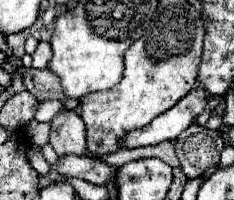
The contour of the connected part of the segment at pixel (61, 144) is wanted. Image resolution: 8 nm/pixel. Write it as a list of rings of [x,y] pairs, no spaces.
[[[61,110],[51,120],[51,136],[49,144],[57,152],[57,156],[87,154],[87,142],[85,142],[85,124],[73,110]]]

